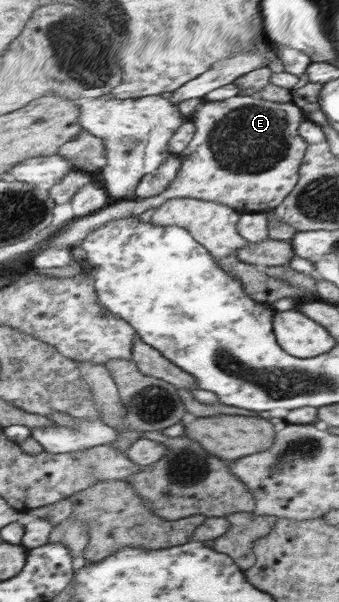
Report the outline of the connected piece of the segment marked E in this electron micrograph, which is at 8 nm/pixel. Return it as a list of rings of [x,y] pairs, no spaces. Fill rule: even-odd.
[[[237,94],[222,101],[205,101],[196,110],[190,120],[196,125],[196,134],[192,142],[181,152],[182,168],[178,172],[177,180],[174,180],[170,187],[166,188],[162,194],[152,196],[152,198],[134,198],[125,200],[115,200],[102,210],[96,210],[96,214],[77,217],[72,224],[65,226],[54,239],[47,241],[45,246],[30,256],[31,259],[41,254],[48,248],[72,249],[80,247],[92,232],[104,228],[114,220],[123,220],[130,216],[144,214],[150,208],[159,208],[164,202],[174,198],[200,198],[200,200],[212,200],[220,202],[226,206],[232,206],[242,213],[260,213],[273,210],[282,199],[294,188],[298,180],[298,169],[302,162],[304,151],[308,150],[308,145],[302,136],[297,132],[300,120],[300,108],[290,103],[273,103],[260,98],[259,96],[248,96]]]

